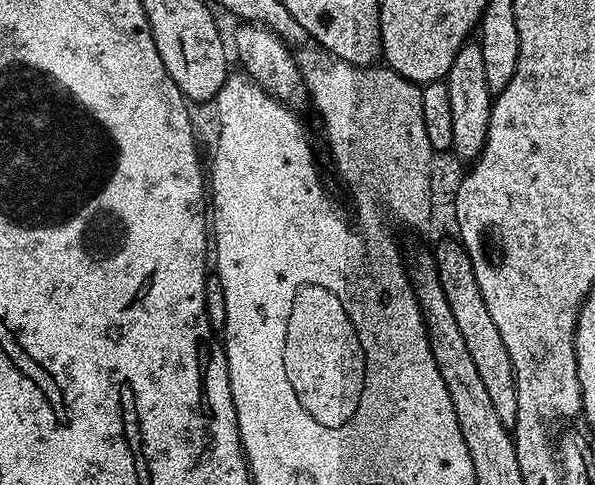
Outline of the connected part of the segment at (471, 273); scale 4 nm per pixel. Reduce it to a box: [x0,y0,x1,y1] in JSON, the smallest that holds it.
[433,242,517,427]

